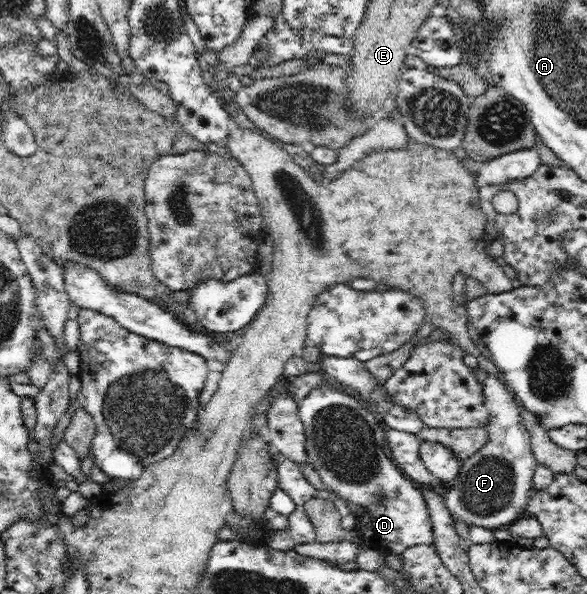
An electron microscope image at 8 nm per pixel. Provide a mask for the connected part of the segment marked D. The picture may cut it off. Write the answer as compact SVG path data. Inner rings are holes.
M328 385L325 387L315 387L306 395L305 399L298 405L299 416L303 426L305 426L305 450L307 450L308 463L311 463L312 467L319 473L321 481L328 487L328 490L334 496L342 498L343 500L350 501L355 505L358 505L362 509L362 512L355 516L354 533L361 536L363 546L376 550L383 554L403 554L409 547L415 545L427 545L433 547L433 526L431 526L431 518L429 518L429 510L427 510L427 504L423 499L423 494L418 488L418 485L407 477L400 467L393 461L393 458L389 455L388 448L386 447L386 427L383 422L378 419L375 413L367 407L365 404L361 404L361 400L358 396L353 396L347 391L341 391L340 389L333 389Z

